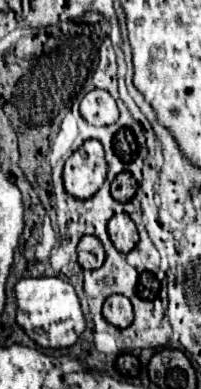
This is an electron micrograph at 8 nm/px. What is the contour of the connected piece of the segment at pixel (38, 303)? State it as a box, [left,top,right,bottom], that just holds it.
[16,278,86,348]

